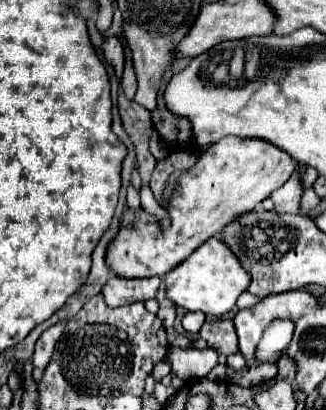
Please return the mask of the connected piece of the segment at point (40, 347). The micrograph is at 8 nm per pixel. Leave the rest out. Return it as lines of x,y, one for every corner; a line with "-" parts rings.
57,323
57,325
49,327
47,331
43,331
43,335
35,343
35,353
33,353
33,365
35,367
41,367
41,369
47,367
47,363
51,361
55,343
61,337
61,333
63,333
63,323

